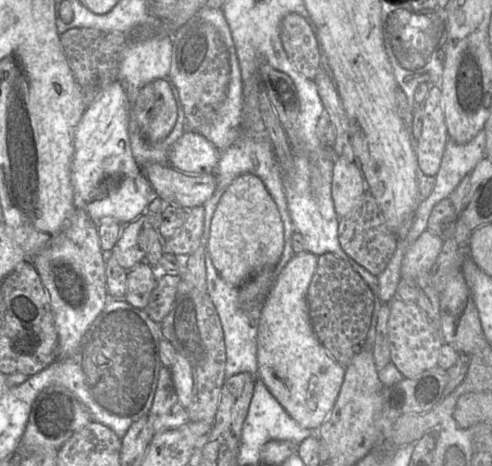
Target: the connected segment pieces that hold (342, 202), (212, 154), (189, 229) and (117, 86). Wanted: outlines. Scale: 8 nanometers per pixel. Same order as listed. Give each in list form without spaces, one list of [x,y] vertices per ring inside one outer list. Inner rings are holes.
[[[337,156],[334,161],[331,194],[339,218],[347,215],[366,191],[363,175],[354,161]]]
[[[185,131],[171,146],[168,165],[191,174],[214,174],[220,151],[203,135]]]
[[[203,205],[187,209],[181,227],[168,239],[164,239],[162,250],[174,255],[191,255],[202,245],[204,223]]]
[[[118,79],[86,107],[81,117],[74,136],[71,182],[75,193],[75,205],[83,207],[96,223],[103,217],[113,217],[118,223],[133,221],[142,214],[146,206],[152,188],[131,152],[128,137],[128,99],[124,86]]]

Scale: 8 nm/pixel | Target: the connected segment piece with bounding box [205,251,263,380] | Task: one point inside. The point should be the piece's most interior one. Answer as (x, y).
(240, 326)

